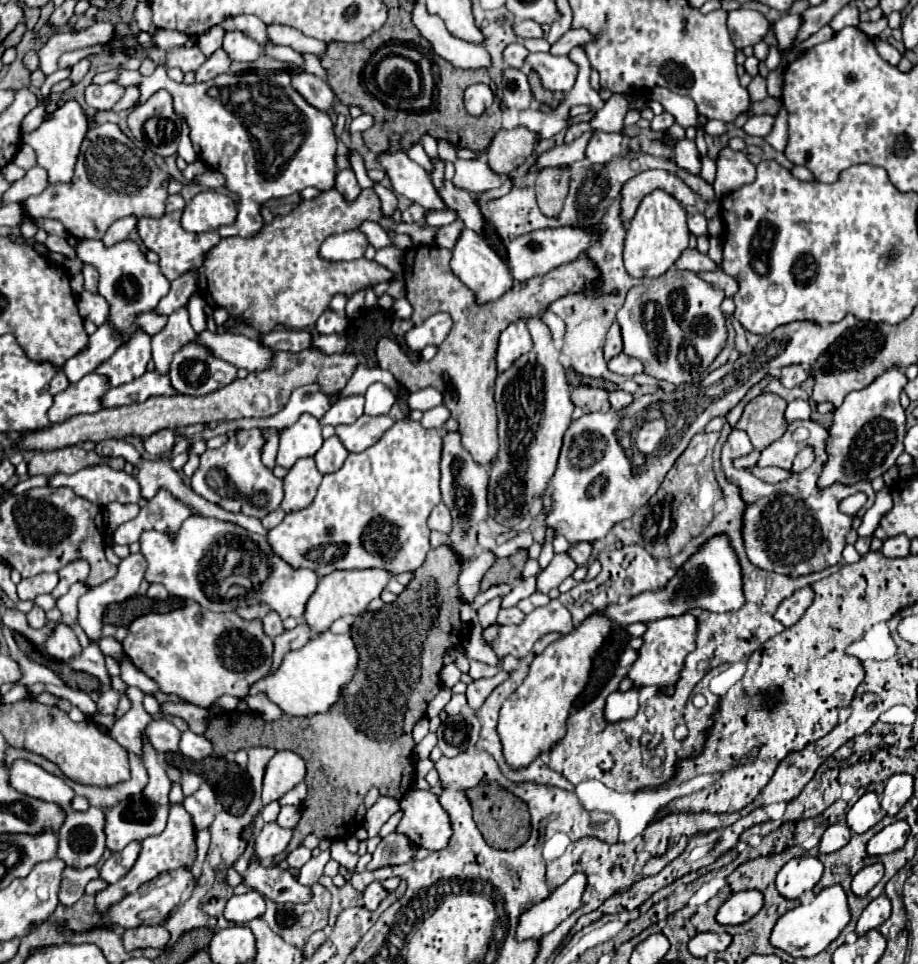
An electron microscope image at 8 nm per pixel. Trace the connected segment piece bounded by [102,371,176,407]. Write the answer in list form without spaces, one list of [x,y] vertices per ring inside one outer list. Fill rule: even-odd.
[[[152,371],[152,373],[144,373],[136,381],[108,389],[102,395],[102,405],[104,407],[120,407],[120,405],[136,403],[136,401],[146,401],[152,395],[174,395],[174,393],[176,391],[172,389],[168,375],[160,375],[160,373]]]

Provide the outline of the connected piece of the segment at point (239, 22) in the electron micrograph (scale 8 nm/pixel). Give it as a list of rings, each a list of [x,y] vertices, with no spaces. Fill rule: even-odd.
[[[236,15],[236,17],[226,17],[220,27],[228,29],[240,29],[242,33],[248,33],[252,39],[256,39],[260,45],[264,41],[268,41],[268,33],[266,33],[266,25],[260,17],[256,15]]]

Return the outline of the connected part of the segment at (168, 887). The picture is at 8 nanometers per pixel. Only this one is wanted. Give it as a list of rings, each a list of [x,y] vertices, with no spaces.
[[[180,867],[176,871],[160,873],[152,881],[144,883],[136,893],[124,897],[118,905],[114,905],[106,915],[106,925],[120,925],[124,929],[132,929],[138,925],[162,925],[164,917],[168,917],[168,913],[172,913],[176,907],[184,903],[184,893],[190,891],[194,881],[196,877],[190,871],[190,867]]]

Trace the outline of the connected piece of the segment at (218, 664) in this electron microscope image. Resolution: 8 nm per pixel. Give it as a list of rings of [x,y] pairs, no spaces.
[[[198,603],[184,605],[182,609],[174,609],[170,613],[148,613],[134,619],[128,627],[128,635],[122,641],[124,653],[130,661],[150,679],[154,679],[162,693],[176,693],[192,705],[208,709],[218,697],[232,695],[244,699],[250,687],[266,677],[272,667],[272,639],[262,631],[262,621],[252,619],[246,621],[234,611],[214,613]]]

